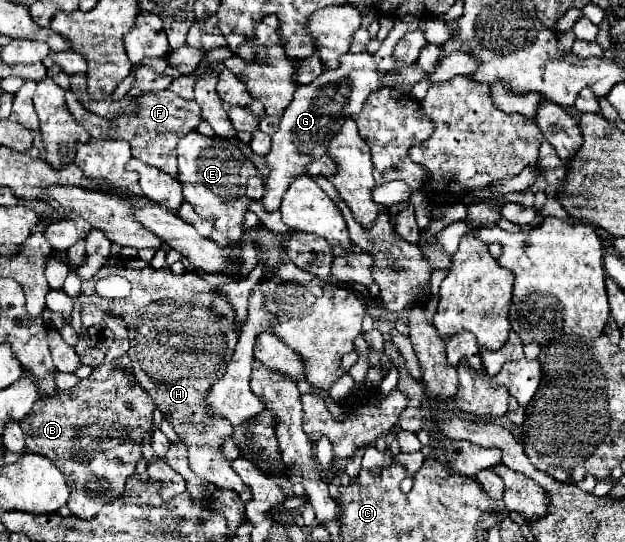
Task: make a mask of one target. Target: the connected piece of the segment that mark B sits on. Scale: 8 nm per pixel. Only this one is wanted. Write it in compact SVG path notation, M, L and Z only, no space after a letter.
M126 355L122 361L110 361L106 359L100 367L96 367L90 377L82 379L74 389L60 391L54 397L44 397L40 399L32 413L28 413L22 421L20 427L26 437L26 451L38 453L38 455L48 455L54 465L64 473L68 487L72 491L72 497L68 499L68 507L72 515L80 519L92 519L100 511L100 499L112 499L118 497L124 491L126 479L134 473L136 463L142 455L138 441L140 435L144 435L150 425L152 425L152 413L154 413L154 401L148 395L146 389L138 385L134 379L134 369L132 361Z

